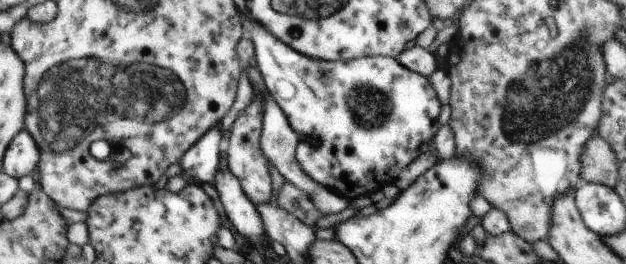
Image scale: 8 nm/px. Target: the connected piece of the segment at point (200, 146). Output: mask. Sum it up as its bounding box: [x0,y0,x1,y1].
[179,123,222,185]

